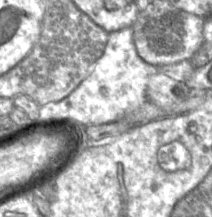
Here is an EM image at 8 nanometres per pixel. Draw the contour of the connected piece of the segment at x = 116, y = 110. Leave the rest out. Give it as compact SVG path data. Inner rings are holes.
M131 27L111 32L105 50L90 75L66 98L40 106L38 118L20 125L19 128L22 129L22 133L29 129L60 129L70 133L85 129L90 125L102 125L123 120L125 116L137 110L147 101L147 82L157 69L172 79L184 82L196 70L190 60L161 67L152 66L138 55Z

